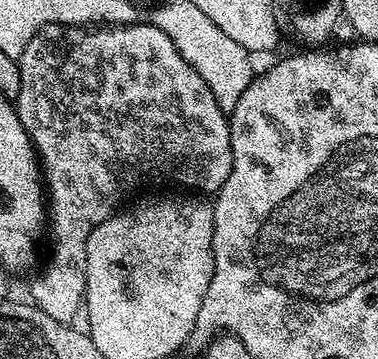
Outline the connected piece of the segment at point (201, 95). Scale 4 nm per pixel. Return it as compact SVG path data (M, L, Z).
M128 23L118 27L99 27L96 33L86 33L86 28L78 24L71 25L45 25L33 35L33 39L25 47L25 51L17 59L21 71L21 91L17 98L19 118L25 127L25 131L31 137L31 143L35 146L36 154L41 162L41 173L45 178L45 189L49 194L49 233L55 238L51 241L51 258L43 269L43 274L31 285L30 300L49 319L57 319L64 323L74 322L75 312L80 312L85 301L87 291L87 240L93 231L93 227L103 221L111 210L120 204L119 196L127 193L131 185L139 185L152 173L155 177L169 177L173 175L177 181L185 181L192 185L192 190L203 195L214 195L225 183L225 179L231 170L231 127L228 114L225 112L218 99L213 95L211 88L197 75L197 71L177 51L177 47L156 25L143 23Z

